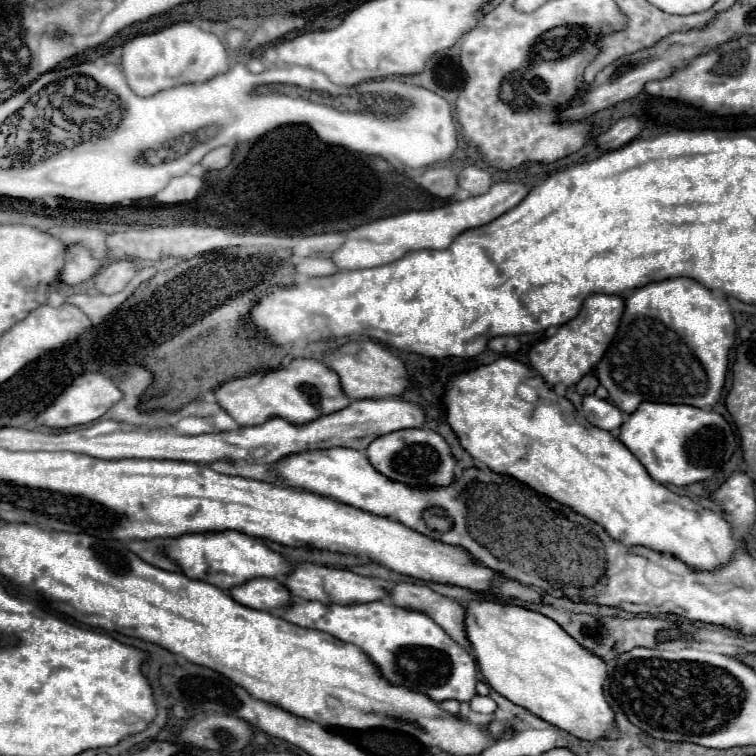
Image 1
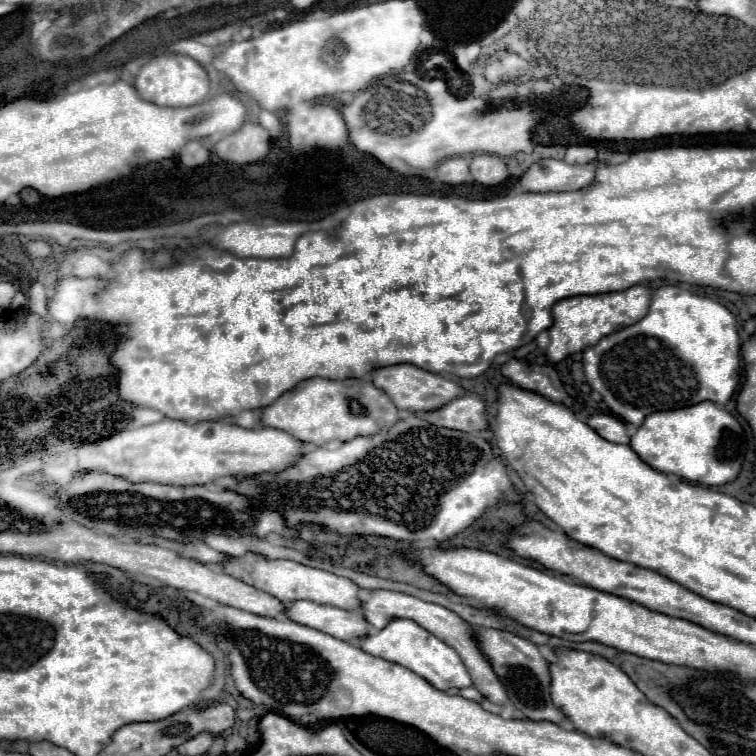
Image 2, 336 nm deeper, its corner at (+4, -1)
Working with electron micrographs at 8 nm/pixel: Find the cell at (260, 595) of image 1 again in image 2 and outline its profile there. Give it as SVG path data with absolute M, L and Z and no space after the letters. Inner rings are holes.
M294 600L286 604L286 616L302 626L320 630L340 640L356 640L366 636L372 628L364 620L362 610L342 610L336 606L326 606L310 600Z

